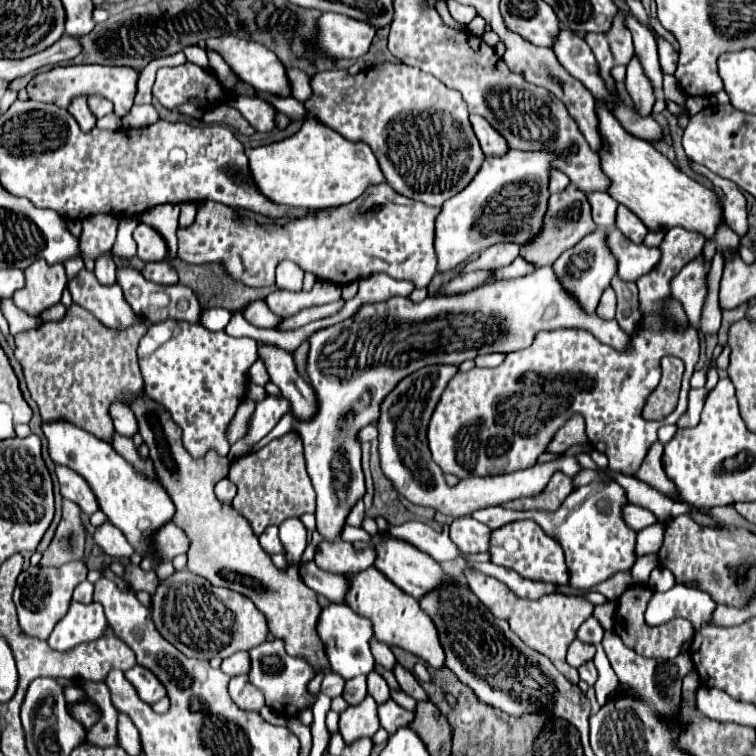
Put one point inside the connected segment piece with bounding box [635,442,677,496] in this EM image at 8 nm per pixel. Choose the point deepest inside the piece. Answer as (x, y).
(651, 471)

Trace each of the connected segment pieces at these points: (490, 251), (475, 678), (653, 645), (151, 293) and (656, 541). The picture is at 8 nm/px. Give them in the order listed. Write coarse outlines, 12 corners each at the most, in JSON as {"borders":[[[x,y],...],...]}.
{"borders":[[[517,244],[489,246],[475,262],[503,268],[519,256]],[[473,592],[419,604],[453,670],[513,718],[549,710],[589,744],[589,698]],[[631,584],[617,600],[615,634],[645,658],[675,658],[693,624],[649,626],[653,592]],[[129,262],[117,280],[145,322],[201,324],[189,286],[155,284]],[[661,522],[637,534],[637,556],[657,554],[663,542]]]}

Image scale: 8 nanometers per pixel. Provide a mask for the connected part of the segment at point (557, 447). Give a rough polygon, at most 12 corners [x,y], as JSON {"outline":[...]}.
{"outline":[[573,416],[557,432],[547,452],[587,446],[581,416]]}

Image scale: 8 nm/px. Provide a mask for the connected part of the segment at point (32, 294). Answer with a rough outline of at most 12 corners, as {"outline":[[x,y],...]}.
{"outline":[[37,260],[13,294],[19,310],[37,318],[59,304],[63,264]]}

